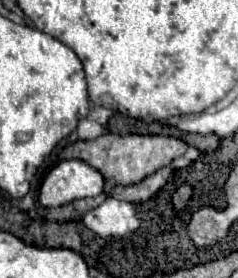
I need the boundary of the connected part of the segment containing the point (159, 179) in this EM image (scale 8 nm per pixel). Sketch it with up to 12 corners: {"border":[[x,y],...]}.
{"border":[[170,168],[146,176],[138,184],[114,186],[116,200],[144,202],[170,178]]}

